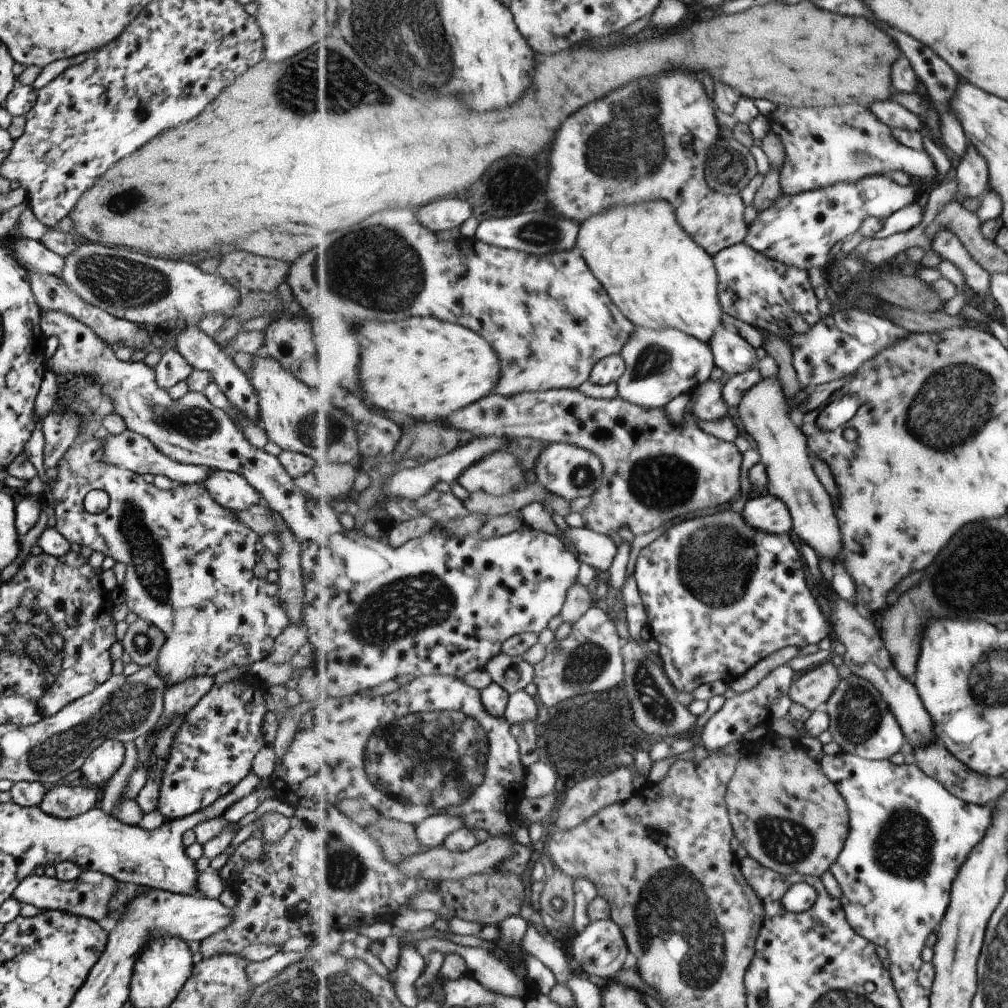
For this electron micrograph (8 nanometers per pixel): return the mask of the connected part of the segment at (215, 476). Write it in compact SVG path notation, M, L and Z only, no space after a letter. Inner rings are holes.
M212 470L202 484L211 498L225 510L237 512L261 501L258 492L240 474Z

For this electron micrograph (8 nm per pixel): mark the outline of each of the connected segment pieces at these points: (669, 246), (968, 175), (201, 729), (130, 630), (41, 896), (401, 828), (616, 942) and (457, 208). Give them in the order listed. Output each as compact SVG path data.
M665 199L639 205L617 205L580 225L576 244L596 277L604 283L613 302L637 327L676 328L709 343L724 323L720 303L720 278L714 257L681 226L675 207Z
M969 142L956 166L958 197L981 197L987 186L987 168L979 150Z
M239 679L221 686L214 684L183 716L166 757L155 808L165 821L180 819L205 808L250 773L250 762L265 745L261 735L265 712L263 689Z
M137 619L128 625L119 642L131 663L147 667L153 666L164 640L165 635L156 626L151 626L143 619Z
M82 870L81 874L70 881L60 881L55 877L45 875L27 875L12 892L12 897L20 904L32 904L39 910L58 910L65 913L79 915L99 922L108 916L108 902L118 890L118 883L114 878L99 871Z
M381 816L365 830L380 842L388 861L395 865L425 850L413 825Z
M611 918L585 927L572 941L572 956L591 976L613 979L629 956L621 927Z
M445 198L441 202L431 202L429 206L419 208L417 216L423 226L440 233L465 224L473 216L473 208L465 200Z

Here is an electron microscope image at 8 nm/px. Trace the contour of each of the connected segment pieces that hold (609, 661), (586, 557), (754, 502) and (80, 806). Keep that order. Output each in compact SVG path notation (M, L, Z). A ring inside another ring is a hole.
M592 606L572 626L571 634L563 640L555 639L549 644L546 657L534 665L534 684L537 695L548 707L554 707L579 695L605 693L624 686L624 641L609 612Z
M586 526L568 527L563 534L573 543L581 562L600 571L610 570L618 555L619 546L609 535L598 533Z
M753 493L741 514L755 530L767 534L789 534L794 530L792 514L788 506L771 494Z
M59 782L46 789L46 795L38 807L49 816L72 819L93 808L95 800L97 794L91 788L78 786L75 782L67 785Z

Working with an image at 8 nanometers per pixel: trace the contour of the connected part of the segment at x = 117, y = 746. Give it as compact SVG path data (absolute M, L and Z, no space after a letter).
M107 739L97 748L92 749L91 754L85 758L80 766L80 777L93 786L107 782L117 768L123 762L123 743L117 740Z

